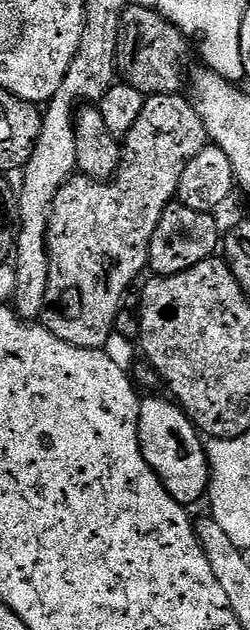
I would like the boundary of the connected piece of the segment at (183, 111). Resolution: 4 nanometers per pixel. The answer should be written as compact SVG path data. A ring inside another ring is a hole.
M183 94L150 95L144 100L138 121L134 121L134 129L130 129L122 141L120 168L114 178L101 181L77 173L58 189L58 197L54 197L52 206L52 220L48 223L50 285L46 289L42 316L42 326L54 333L54 337L86 349L109 346L108 334L113 334L116 314L129 294L128 286L148 267L150 237L154 237L154 229L158 229L164 210L177 198L186 165L198 157L208 142L202 117L198 117L195 107Z

